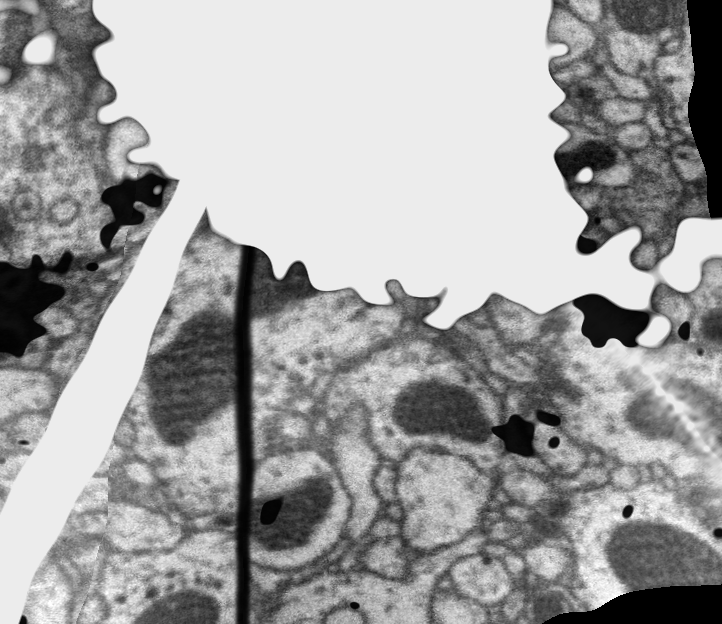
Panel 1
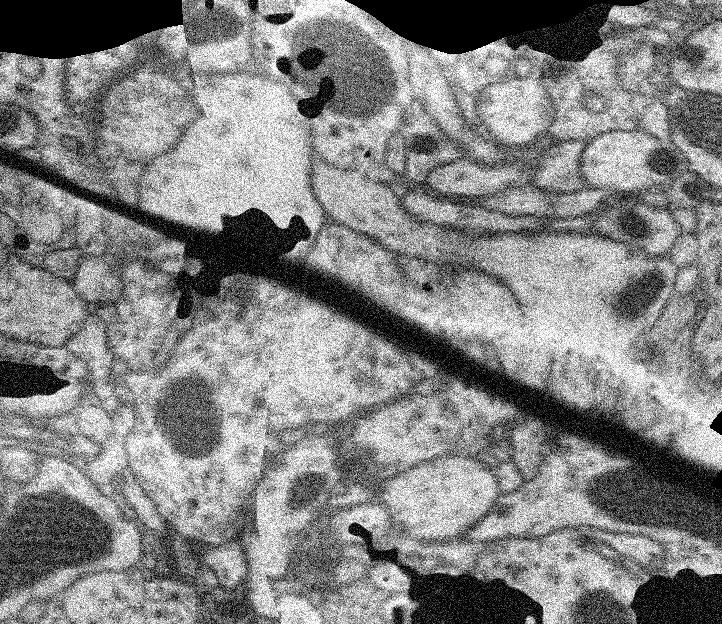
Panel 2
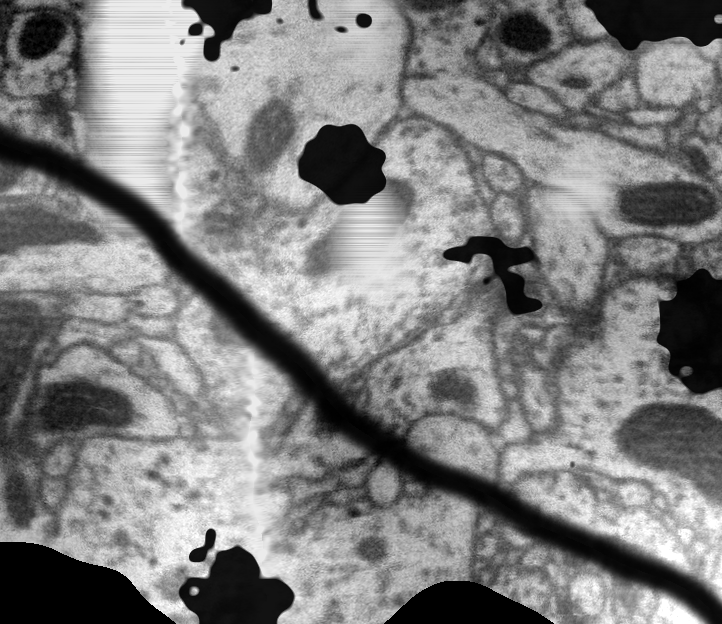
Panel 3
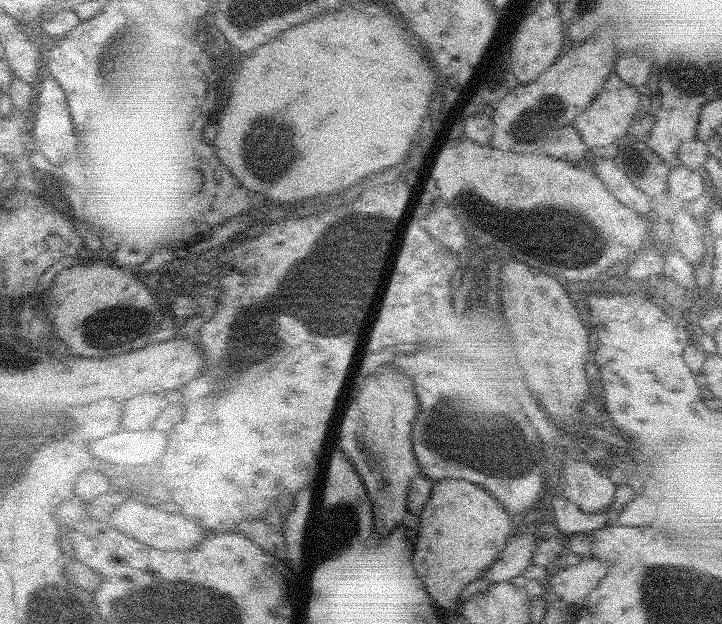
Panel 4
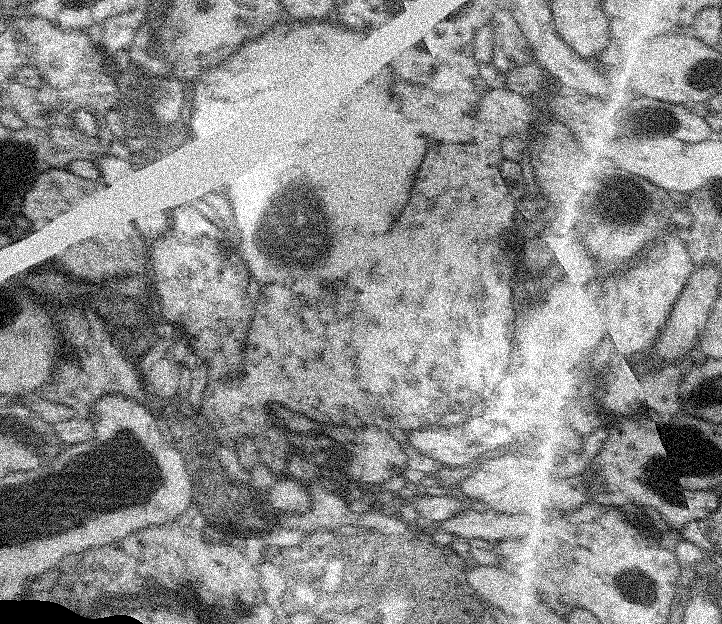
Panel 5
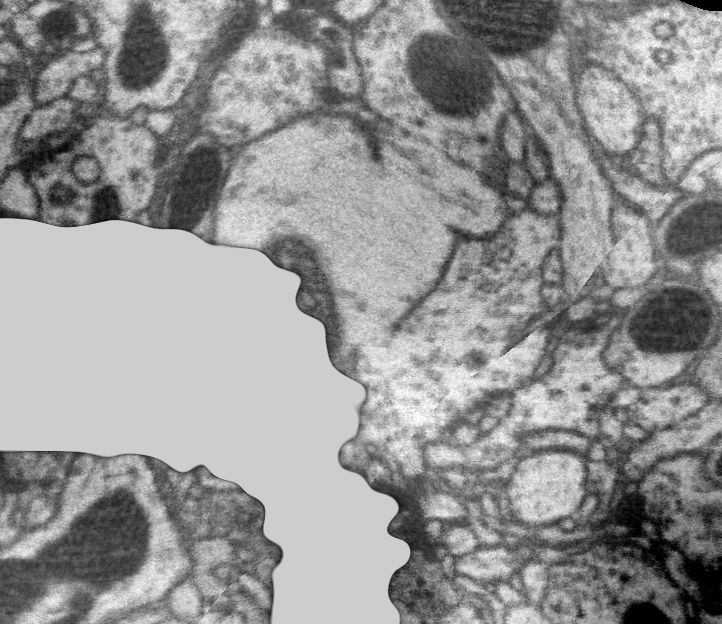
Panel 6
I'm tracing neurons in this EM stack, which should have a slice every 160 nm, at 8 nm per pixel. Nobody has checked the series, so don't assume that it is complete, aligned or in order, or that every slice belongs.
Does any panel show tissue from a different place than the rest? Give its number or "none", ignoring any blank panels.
none

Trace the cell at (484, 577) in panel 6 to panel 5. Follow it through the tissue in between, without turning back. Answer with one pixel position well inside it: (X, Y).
(662, 465)

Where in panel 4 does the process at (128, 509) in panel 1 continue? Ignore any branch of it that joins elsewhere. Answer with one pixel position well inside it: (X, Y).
(162, 531)

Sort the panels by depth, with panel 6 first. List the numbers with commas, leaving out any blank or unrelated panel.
6, 5, 2, 3, 1, 4

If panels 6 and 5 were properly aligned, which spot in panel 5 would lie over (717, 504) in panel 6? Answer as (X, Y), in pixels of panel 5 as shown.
(673, 443)

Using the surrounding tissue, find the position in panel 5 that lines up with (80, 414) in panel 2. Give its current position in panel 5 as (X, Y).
(154, 373)

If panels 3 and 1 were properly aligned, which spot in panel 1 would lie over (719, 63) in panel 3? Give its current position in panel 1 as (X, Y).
(607, 20)

